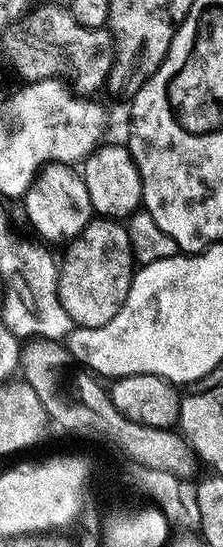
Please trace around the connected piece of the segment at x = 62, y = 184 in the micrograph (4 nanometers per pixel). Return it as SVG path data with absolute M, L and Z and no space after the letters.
M48 162L31 177L20 203L26 209L26 218L43 243L64 244L74 238L95 217L92 204L88 200L88 190L84 188L81 173L73 165L63 162Z

